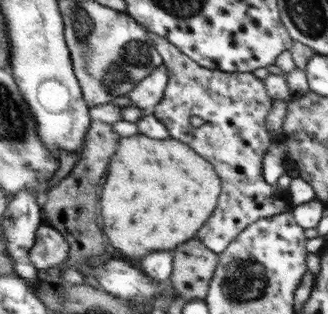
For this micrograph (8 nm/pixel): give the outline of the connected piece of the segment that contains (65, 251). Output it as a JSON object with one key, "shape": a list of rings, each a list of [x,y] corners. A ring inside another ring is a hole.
{"shape":[[[42,224],[38,229],[36,244],[30,251],[32,265],[40,271],[60,267],[68,261],[71,244],[66,237],[52,225]]]}

